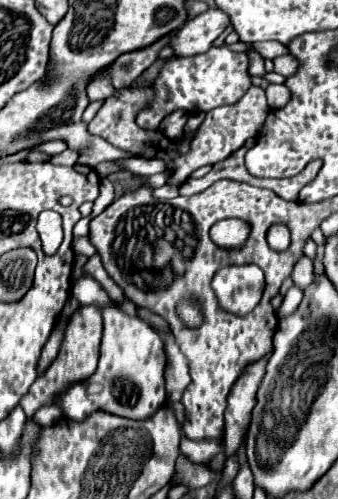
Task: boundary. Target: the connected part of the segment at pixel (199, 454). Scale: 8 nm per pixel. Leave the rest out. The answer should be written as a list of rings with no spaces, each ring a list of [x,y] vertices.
[[[182,440],[180,442],[180,452],[196,464],[206,464],[216,452],[222,452],[224,444],[222,440],[216,442],[192,442],[192,440]]]

